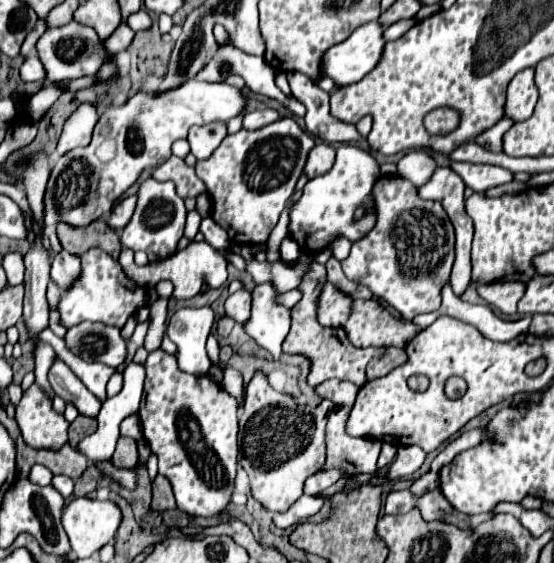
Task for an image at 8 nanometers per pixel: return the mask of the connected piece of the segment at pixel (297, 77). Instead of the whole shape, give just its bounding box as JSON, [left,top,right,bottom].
[288,73,364,143]

